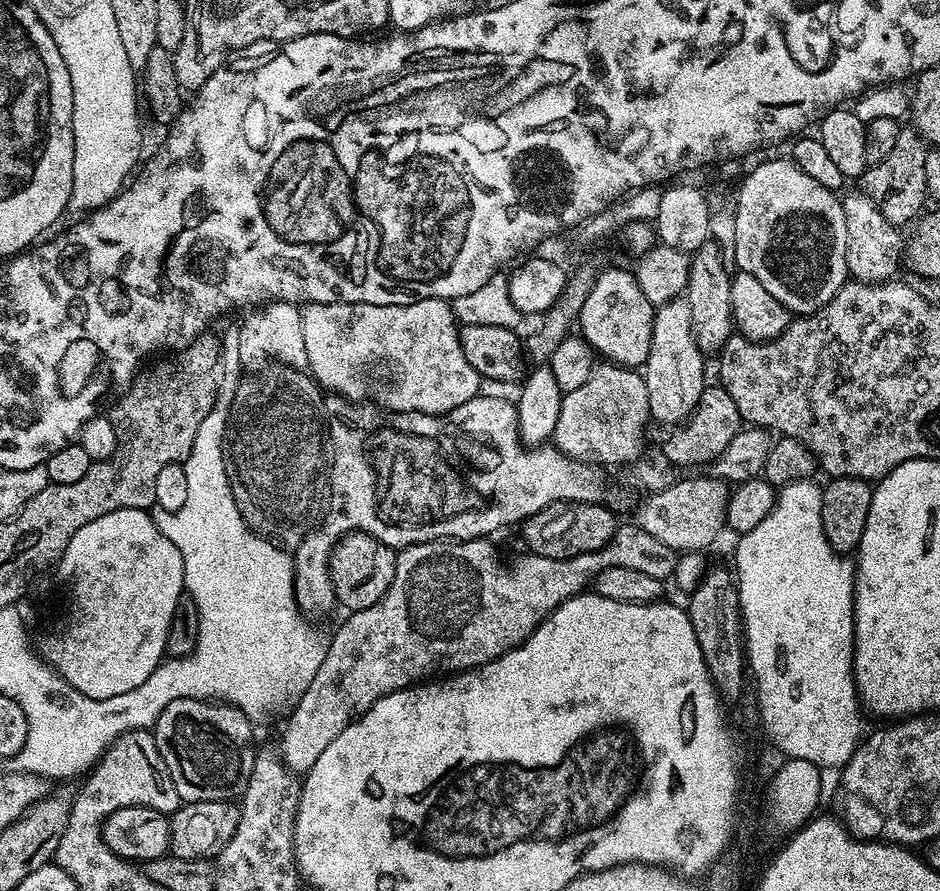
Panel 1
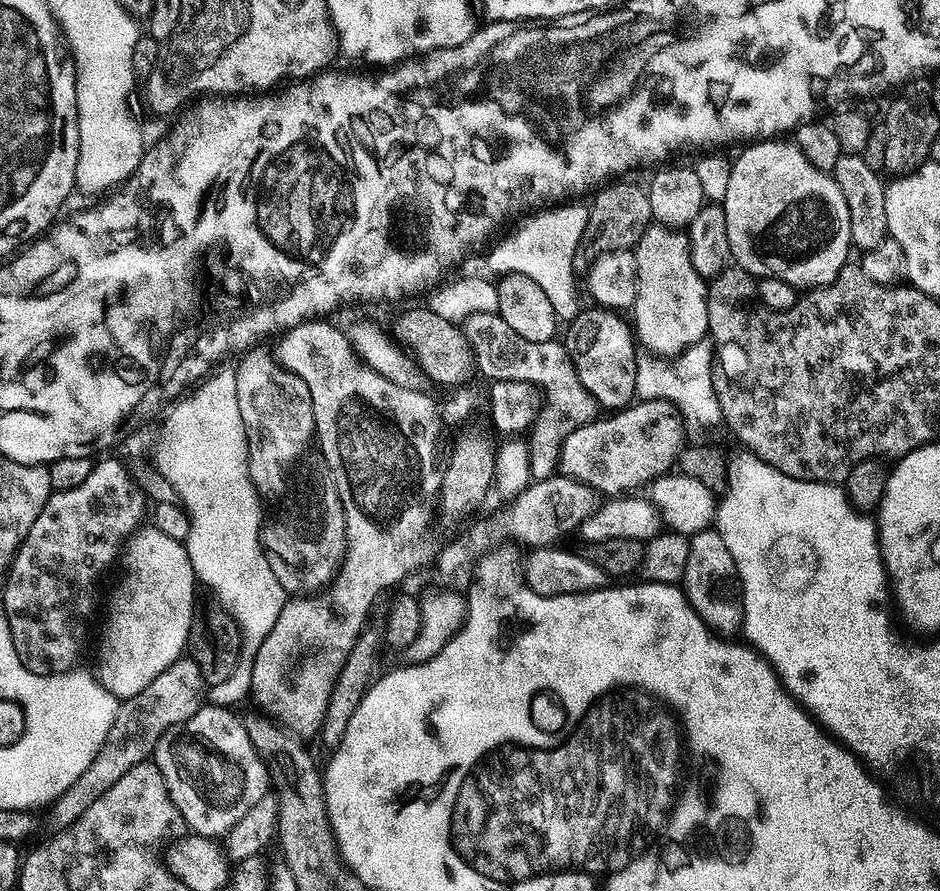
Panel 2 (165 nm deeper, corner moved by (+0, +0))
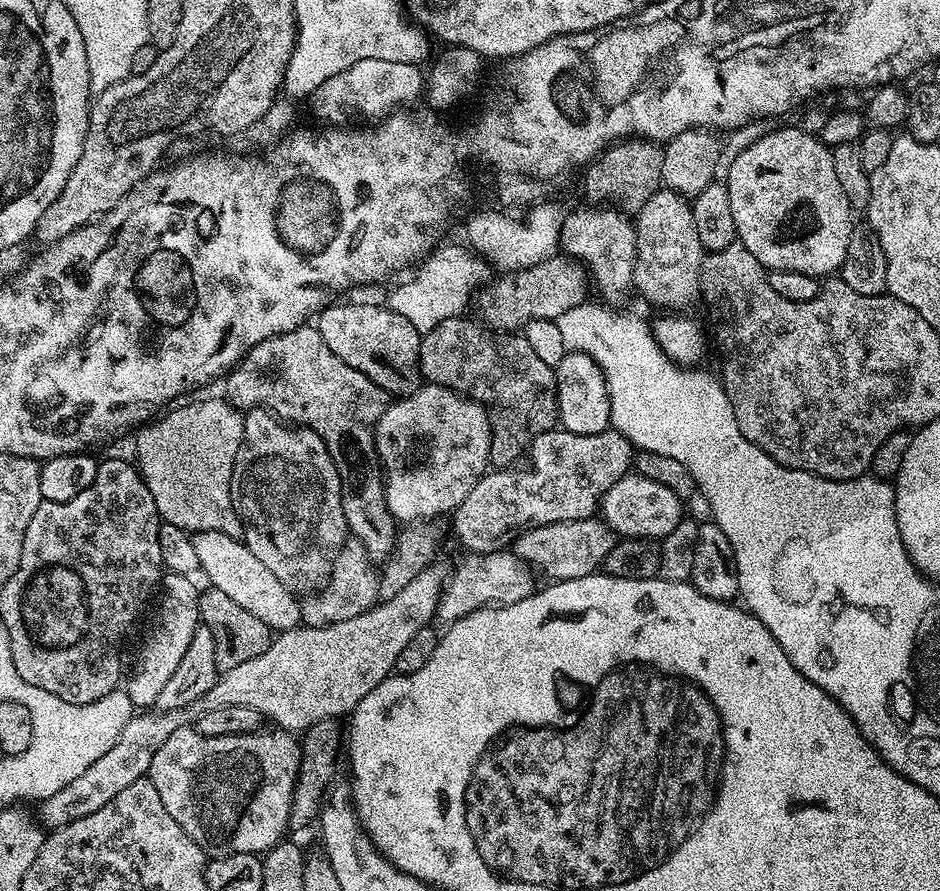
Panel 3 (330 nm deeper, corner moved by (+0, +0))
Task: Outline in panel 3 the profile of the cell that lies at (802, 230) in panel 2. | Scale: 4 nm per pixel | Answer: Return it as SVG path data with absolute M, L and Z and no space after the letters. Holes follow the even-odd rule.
M780 128L769 130L761 140L754 142L748 148L742 150L733 160L733 164L729 168L726 177L728 193L730 194L730 211L734 214L734 226L739 243L746 246L746 250L750 250L750 254L754 254L754 258L758 258L758 262L766 269L773 272L778 270L798 270L798 274L810 274L817 278L828 278L839 269L846 258L846 246L850 242L850 234L854 227L852 215L854 209L848 203L846 194L842 190L842 186L838 183L838 173L834 171L834 158L832 157L832 149L827 144L821 142L819 135L803 132L800 128Z

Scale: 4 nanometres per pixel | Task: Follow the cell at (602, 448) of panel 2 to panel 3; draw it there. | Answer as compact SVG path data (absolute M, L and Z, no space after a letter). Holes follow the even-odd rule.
M553 430L534 437L527 449L526 460L527 456L528 465L525 468L509 466L489 471L481 476L474 490L470 490L470 494L462 498L456 511L451 513L450 520L453 530L456 531L456 540L465 548L463 550L465 553L479 554L507 549L519 533L539 524L587 520L595 517L606 490L610 490L614 482L629 475L634 464L634 445L615 430L581 436L573 432Z

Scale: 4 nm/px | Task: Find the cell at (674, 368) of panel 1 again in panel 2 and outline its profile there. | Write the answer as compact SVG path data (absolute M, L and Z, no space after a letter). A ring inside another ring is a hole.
M653 223L635 247L636 304L630 309L634 336L645 353L656 358L677 358L694 342L708 336L708 284L690 262L687 235L675 228Z

